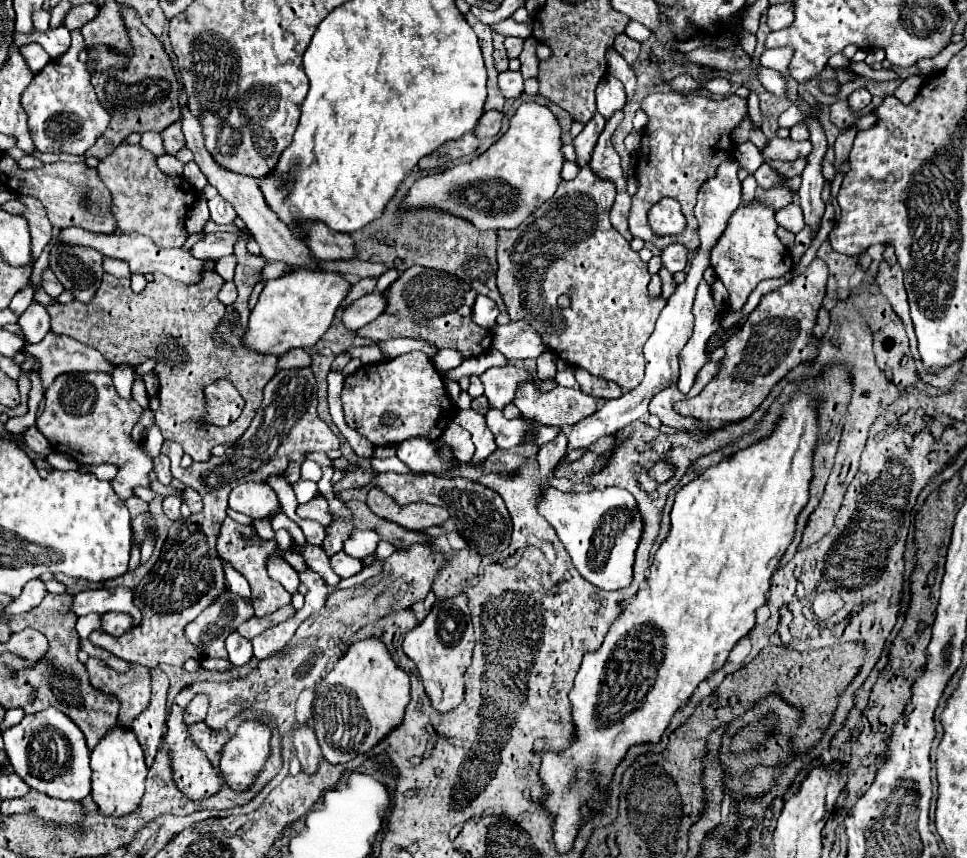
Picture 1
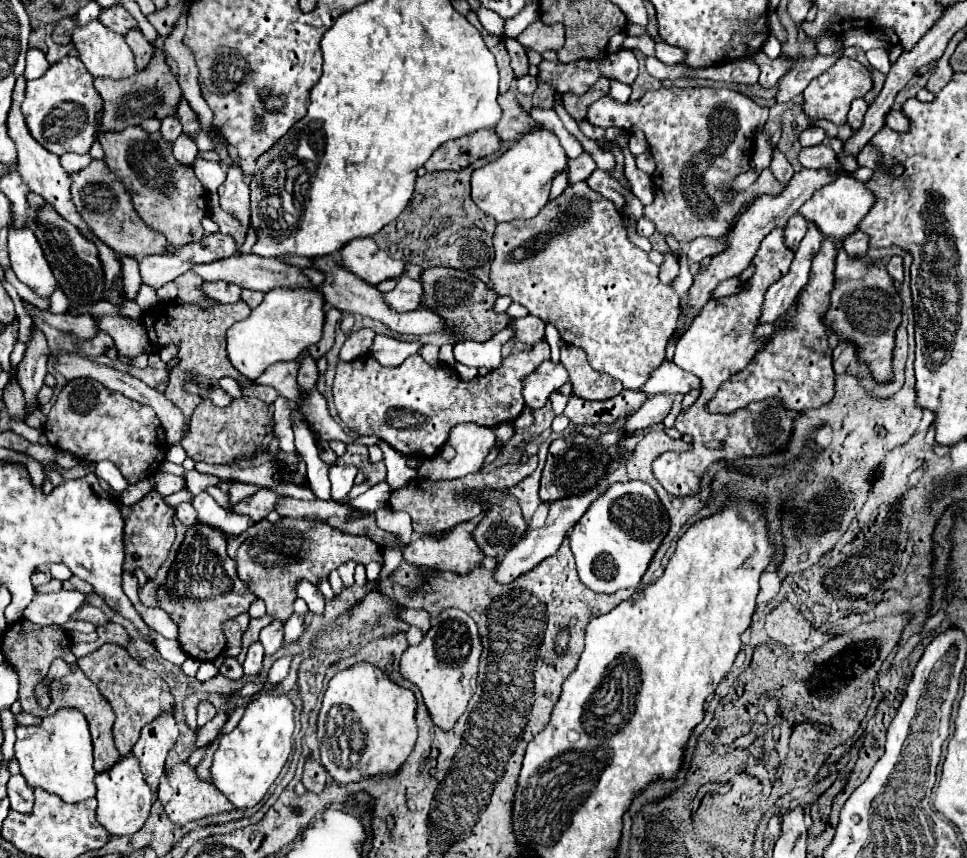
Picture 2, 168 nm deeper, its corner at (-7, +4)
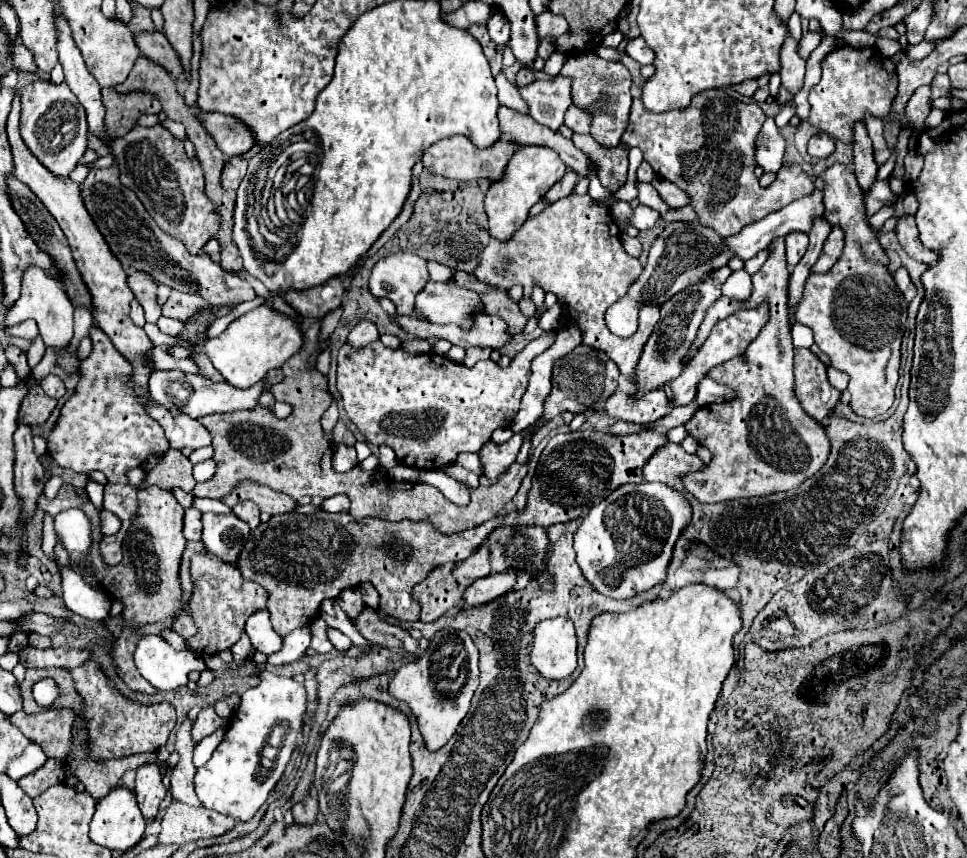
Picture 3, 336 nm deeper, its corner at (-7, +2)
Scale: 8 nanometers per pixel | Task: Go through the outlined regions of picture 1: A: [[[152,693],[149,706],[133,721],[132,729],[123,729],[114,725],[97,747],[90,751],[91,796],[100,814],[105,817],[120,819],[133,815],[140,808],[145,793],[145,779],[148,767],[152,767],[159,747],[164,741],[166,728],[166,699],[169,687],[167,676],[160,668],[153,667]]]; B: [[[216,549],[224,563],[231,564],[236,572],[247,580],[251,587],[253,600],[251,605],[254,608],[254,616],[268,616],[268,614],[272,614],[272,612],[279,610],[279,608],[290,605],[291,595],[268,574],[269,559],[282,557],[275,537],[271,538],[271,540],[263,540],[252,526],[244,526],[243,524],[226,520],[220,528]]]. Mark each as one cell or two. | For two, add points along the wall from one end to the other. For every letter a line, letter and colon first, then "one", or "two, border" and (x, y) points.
A: two, border (132, 729), (132, 733), (140, 745), (144, 764), (147, 767)
B: one

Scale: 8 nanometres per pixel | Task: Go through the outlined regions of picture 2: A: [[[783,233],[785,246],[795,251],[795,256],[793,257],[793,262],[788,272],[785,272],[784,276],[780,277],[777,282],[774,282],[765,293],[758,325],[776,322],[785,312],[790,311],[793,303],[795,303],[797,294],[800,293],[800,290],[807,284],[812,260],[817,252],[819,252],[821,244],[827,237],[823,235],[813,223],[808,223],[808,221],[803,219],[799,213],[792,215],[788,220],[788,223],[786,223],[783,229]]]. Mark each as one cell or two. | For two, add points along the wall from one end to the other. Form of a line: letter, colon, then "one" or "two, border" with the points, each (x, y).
A: two, border (809, 223), (803, 237), (796, 250)

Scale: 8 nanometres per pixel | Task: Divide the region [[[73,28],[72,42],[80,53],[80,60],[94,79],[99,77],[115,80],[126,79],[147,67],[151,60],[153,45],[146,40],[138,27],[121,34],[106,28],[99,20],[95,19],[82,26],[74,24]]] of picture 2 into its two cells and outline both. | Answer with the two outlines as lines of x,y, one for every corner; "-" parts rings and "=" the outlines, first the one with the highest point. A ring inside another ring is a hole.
97,19
82,26
74,24
73,28
72,42
76,46
75,49
80,53
80,60
82,60
86,70
94,79
101,77
120,80
136,75
135,56
128,43
124,40
123,34
106,28
=
138,27
128,30
128,32
123,33
123,36
135,56
135,67
137,67
137,71
147,67
152,57
153,45
146,40

